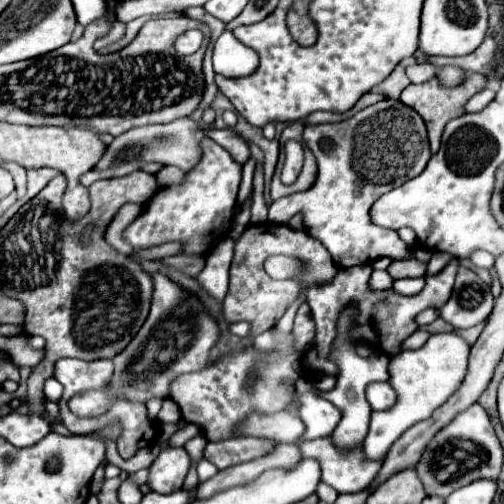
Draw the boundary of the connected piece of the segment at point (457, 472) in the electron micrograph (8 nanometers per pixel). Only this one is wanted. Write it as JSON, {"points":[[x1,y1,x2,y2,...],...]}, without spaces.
{"points":[[473,404,429,442,427,450,423,452,417,464,417,474,429,496,437,494,447,498,457,488,467,486,467,482,479,478,497,478,501,464,503,464,503,448,491,426,491,420,483,410,483,406]]}

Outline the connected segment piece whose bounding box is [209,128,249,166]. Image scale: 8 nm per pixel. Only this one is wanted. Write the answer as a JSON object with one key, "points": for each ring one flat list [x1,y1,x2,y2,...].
{"points":[[211,128,209,130,209,138,215,140,219,146,223,146,231,156,235,156,237,162,241,162,241,166,249,160,249,144,243,136,239,136,237,132,233,132,231,128,227,130,217,130,217,128]]}

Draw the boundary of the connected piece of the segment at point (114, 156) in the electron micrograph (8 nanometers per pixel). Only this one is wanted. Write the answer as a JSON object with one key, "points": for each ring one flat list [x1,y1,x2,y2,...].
{"points":[[179,118,171,124,153,124,153,126,141,126,141,128,133,128,121,136,117,136,105,156,97,162,97,166,81,176,81,184,83,186,91,186,95,180,101,178,109,178,109,176,125,176,131,174,135,170,141,170,143,162,161,162,165,166,156,174,157,186,167,188,167,186,175,186,179,182,183,182,187,170,195,168,195,164,201,158,201,140,205,138,205,126,199,126,197,122,193,122,191,118]]}

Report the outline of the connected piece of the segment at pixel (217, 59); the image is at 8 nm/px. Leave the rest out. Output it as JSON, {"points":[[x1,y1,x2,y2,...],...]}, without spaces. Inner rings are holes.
{"points":[[225,30,215,42,213,66,215,72,223,74,225,78,243,78,259,66,259,56,249,46,243,46,243,42,239,42,231,30]]}

